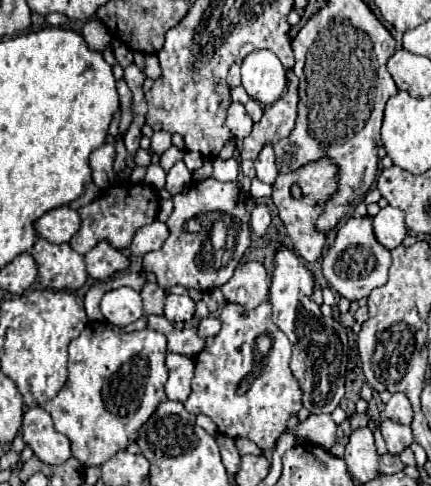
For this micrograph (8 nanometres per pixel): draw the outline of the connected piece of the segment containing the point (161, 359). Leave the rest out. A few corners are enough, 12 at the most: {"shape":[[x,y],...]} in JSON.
{"shape":[[89,322],[43,408],[83,466],[165,400],[167,340]]}

